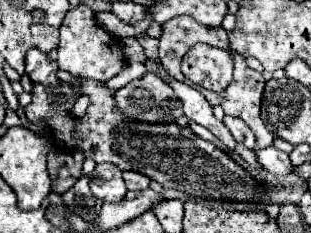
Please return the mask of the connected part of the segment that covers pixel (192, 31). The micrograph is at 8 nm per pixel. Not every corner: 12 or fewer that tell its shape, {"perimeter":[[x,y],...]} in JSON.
{"perimeter":[[190,17],[162,27],[160,63],[170,77],[180,71],[184,49],[196,43],[228,47],[222,27],[206,27]]}

